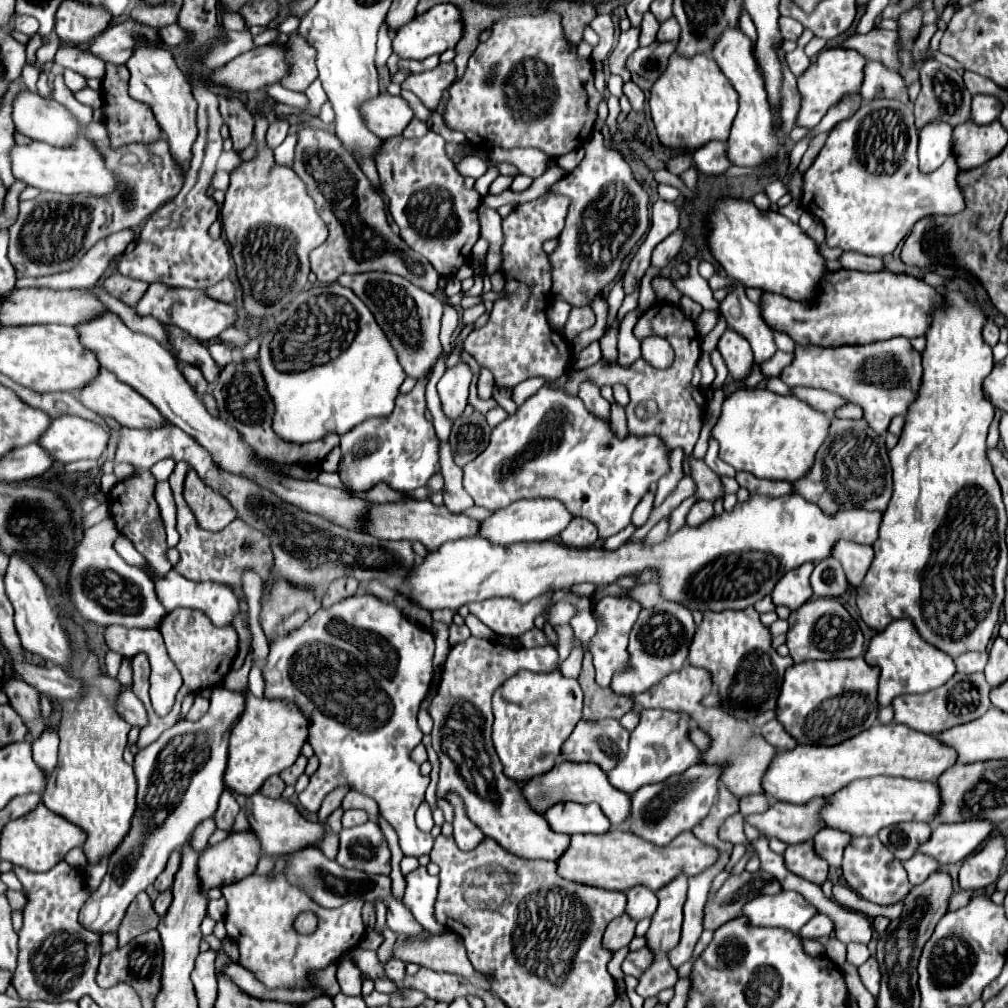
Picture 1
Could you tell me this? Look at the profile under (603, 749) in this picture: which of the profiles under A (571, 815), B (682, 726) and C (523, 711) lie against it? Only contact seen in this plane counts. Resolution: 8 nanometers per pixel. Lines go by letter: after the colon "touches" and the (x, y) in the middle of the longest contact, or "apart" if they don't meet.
A: apart
B: touches (623, 756)
C: touches (568, 736)

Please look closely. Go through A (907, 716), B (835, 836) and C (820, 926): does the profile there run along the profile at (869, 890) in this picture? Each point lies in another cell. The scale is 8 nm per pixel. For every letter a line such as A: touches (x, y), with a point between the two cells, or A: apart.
A: apart
B: touches (843, 852)
C: apart

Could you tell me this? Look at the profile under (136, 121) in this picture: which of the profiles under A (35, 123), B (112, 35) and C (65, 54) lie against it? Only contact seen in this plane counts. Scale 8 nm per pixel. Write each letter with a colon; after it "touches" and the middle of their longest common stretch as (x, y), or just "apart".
A: touches (106, 132)
B: touches (115, 64)
C: touches (105, 71)

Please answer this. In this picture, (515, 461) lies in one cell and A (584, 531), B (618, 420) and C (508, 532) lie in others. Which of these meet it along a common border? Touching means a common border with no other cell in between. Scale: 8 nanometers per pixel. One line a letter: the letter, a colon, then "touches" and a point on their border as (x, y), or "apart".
A: touches (591, 523)
B: touches (614, 430)
C: touches (543, 497)

